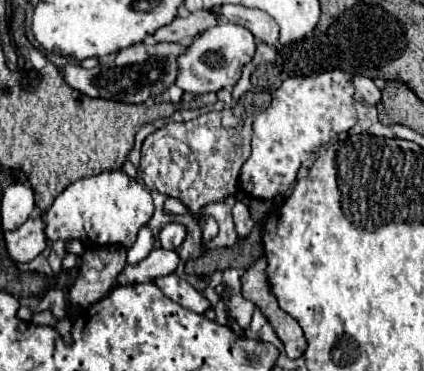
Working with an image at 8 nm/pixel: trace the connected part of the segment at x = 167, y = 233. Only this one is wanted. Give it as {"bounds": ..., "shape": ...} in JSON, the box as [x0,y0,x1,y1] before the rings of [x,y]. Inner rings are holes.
{"bounds":[158,223,186,249],"shape":[[[168,223],[160,229],[160,235],[158,235],[164,249],[180,247],[184,237],[186,237],[186,227],[182,223]]]}

